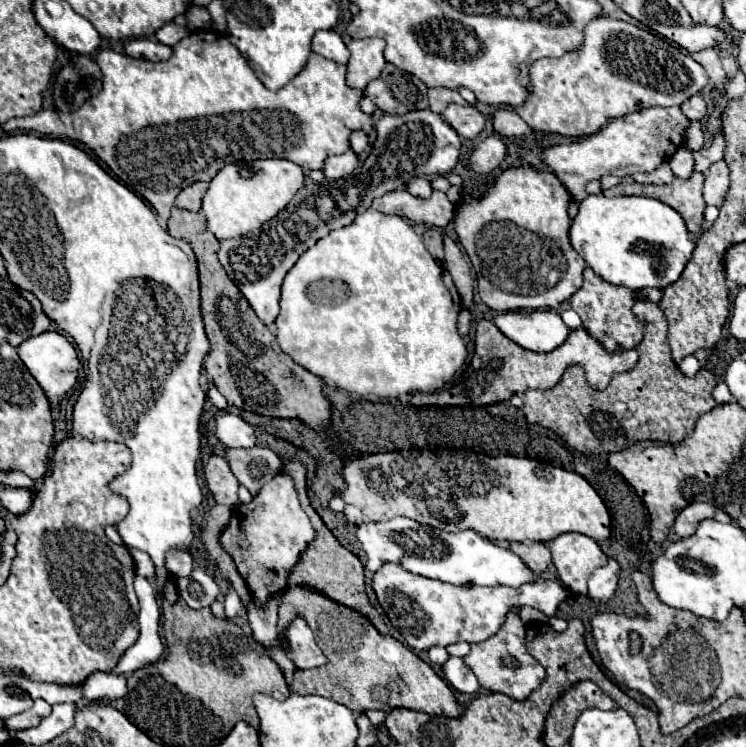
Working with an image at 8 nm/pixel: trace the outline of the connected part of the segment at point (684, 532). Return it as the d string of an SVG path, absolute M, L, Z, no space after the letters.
M692 502L690 506L686 506L678 518L676 518L676 524L674 524L674 530L678 536L686 538L686 536L692 536L700 522L706 520L706 518L714 518L716 516L716 506L710 504L710 502Z

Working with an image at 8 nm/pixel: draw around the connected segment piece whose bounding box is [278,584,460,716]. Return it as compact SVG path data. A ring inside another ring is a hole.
M294 584L284 590L278 626L286 628L296 612L306 614L318 646L328 656L328 664L314 670L298 670L292 686L294 692L320 694L356 712L370 708L390 712L390 706L420 710L426 714L460 716L452 688L410 648L392 636L382 636L366 616L334 602L332 598L326 598L320 590L302 584Z

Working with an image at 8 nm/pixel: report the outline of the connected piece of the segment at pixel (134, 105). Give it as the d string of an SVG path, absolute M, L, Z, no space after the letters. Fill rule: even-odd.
M212 30L188 34L174 46L174 54L166 62L138 60L114 50L102 50L96 56L96 62L102 70L104 88L94 98L88 98L76 112L62 114L60 110L48 108L34 116L10 118L2 124L2 130L36 130L46 136L66 136L84 142L110 166L124 186L146 198L162 220L170 218L170 210L174 208L180 190L196 180L210 182L228 164L258 158L286 158L304 170L316 170L322 168L328 156L342 154L350 148L350 136L354 130L366 134L372 130L372 116L360 110L364 92L346 84L346 66L322 58L316 52L312 52L306 66L276 92L260 82L250 62L228 36Z

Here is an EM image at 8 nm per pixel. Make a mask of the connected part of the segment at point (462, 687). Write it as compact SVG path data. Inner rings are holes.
M450 656L448 662L446 662L442 668L444 668L444 676L446 676L448 684L454 686L458 692L464 692L464 694L474 694L474 692L478 692L480 684L478 684L476 676L472 674L472 670L464 664L462 658Z

